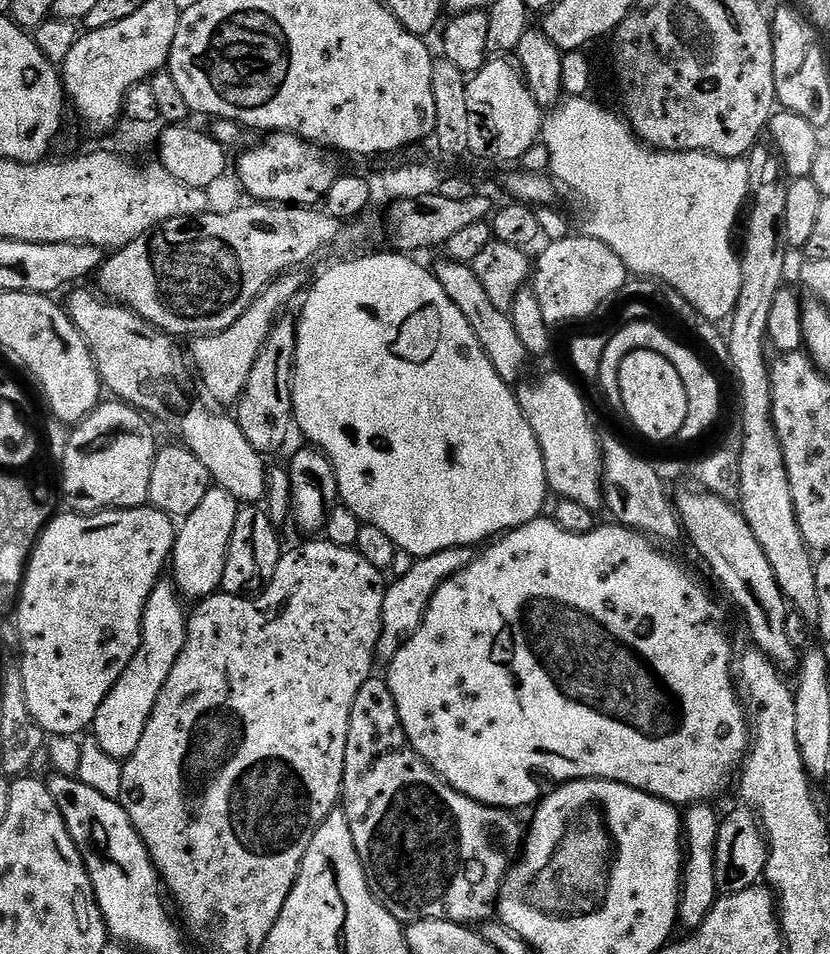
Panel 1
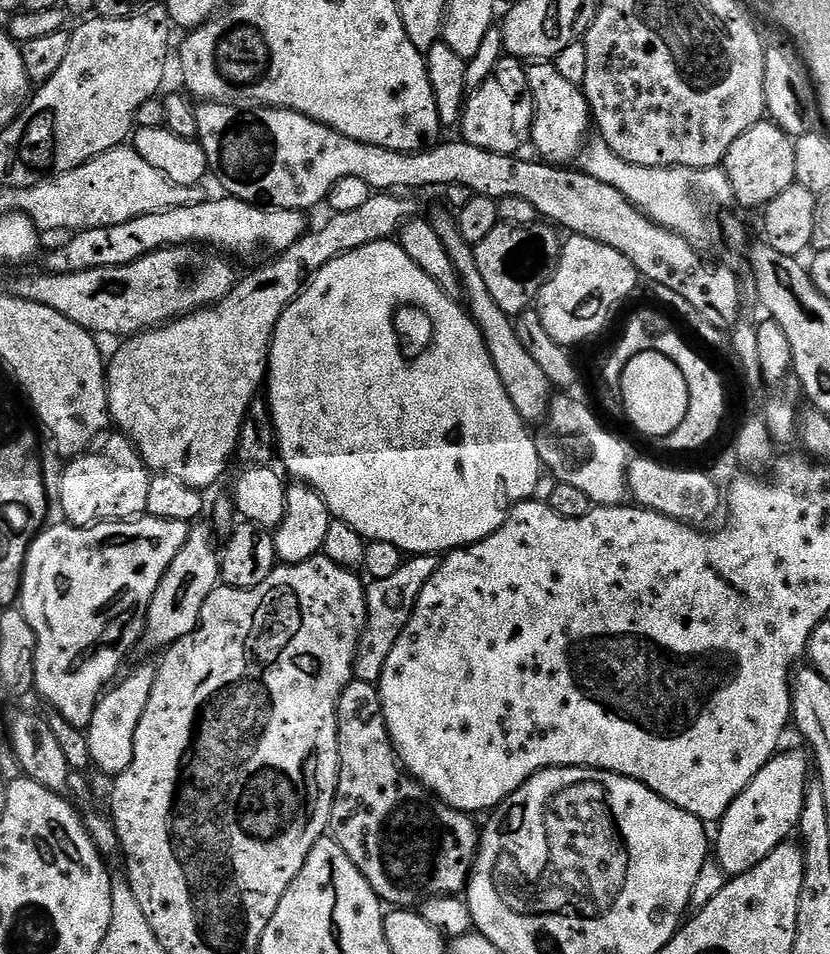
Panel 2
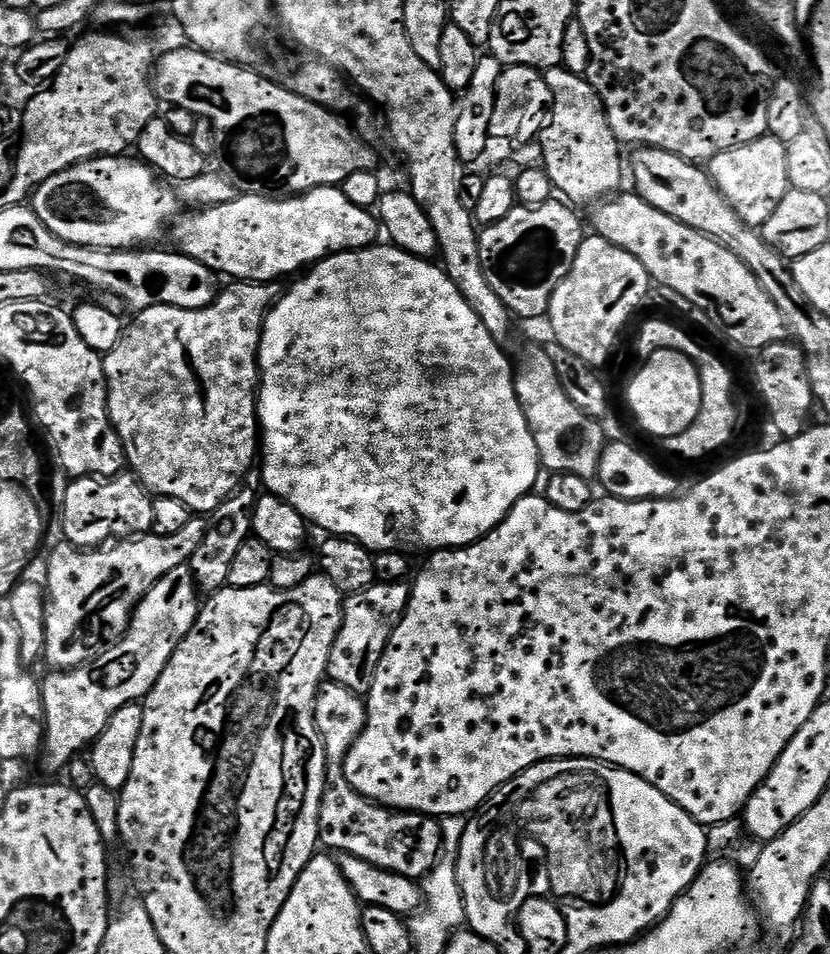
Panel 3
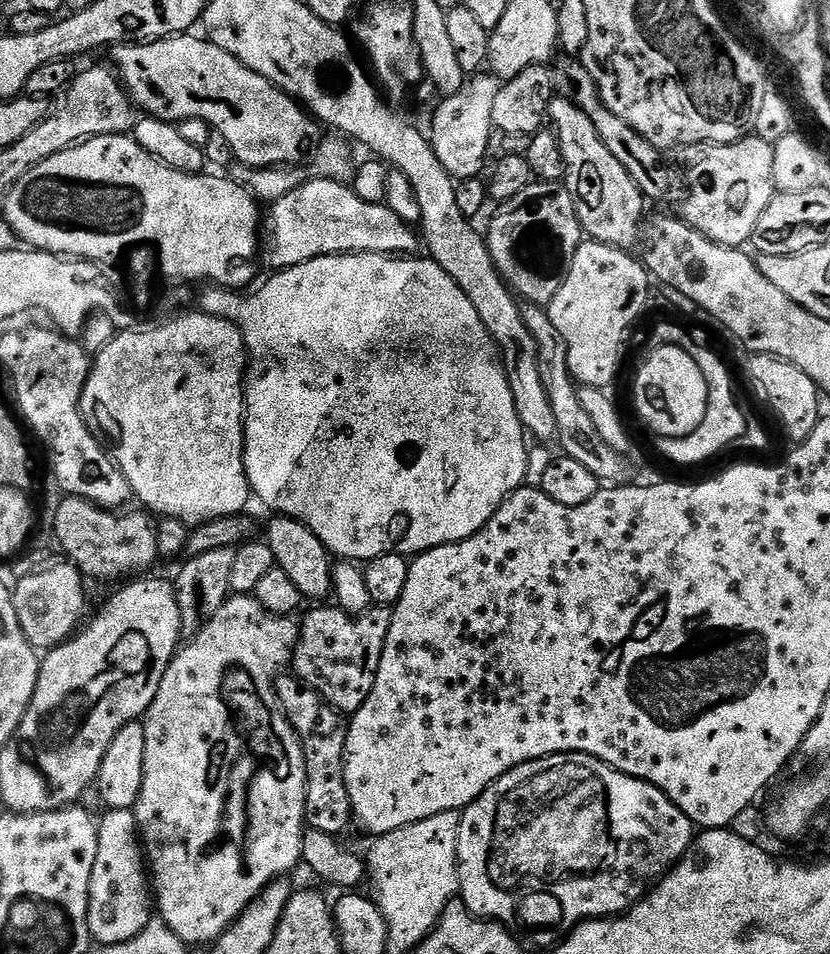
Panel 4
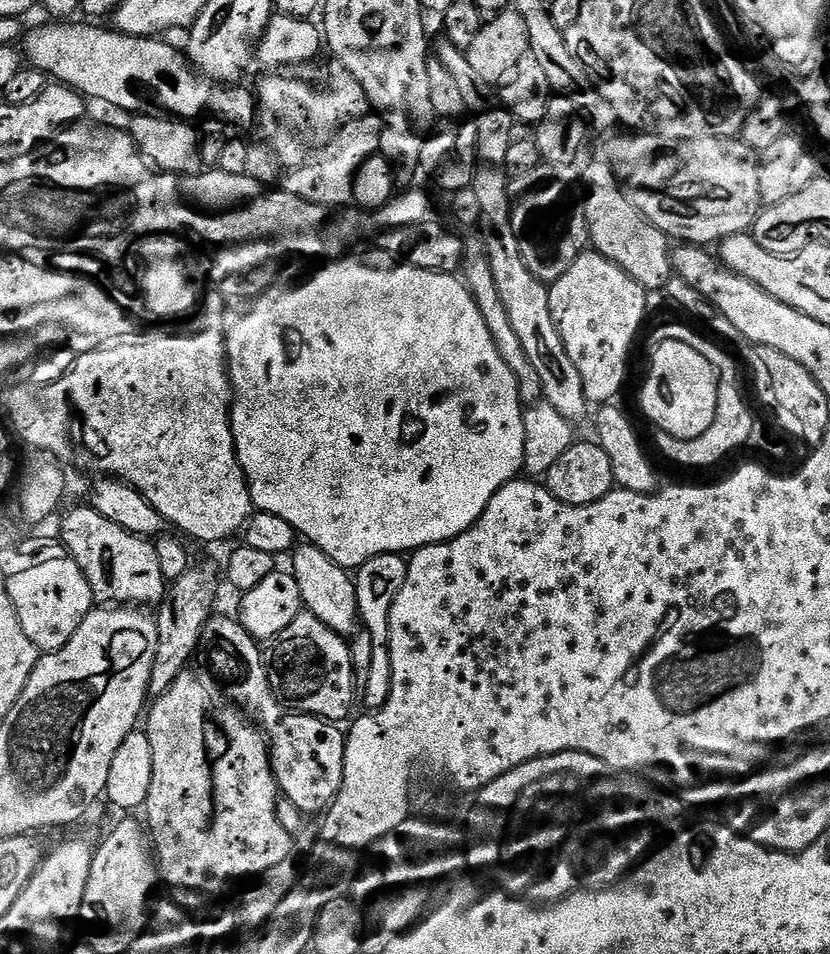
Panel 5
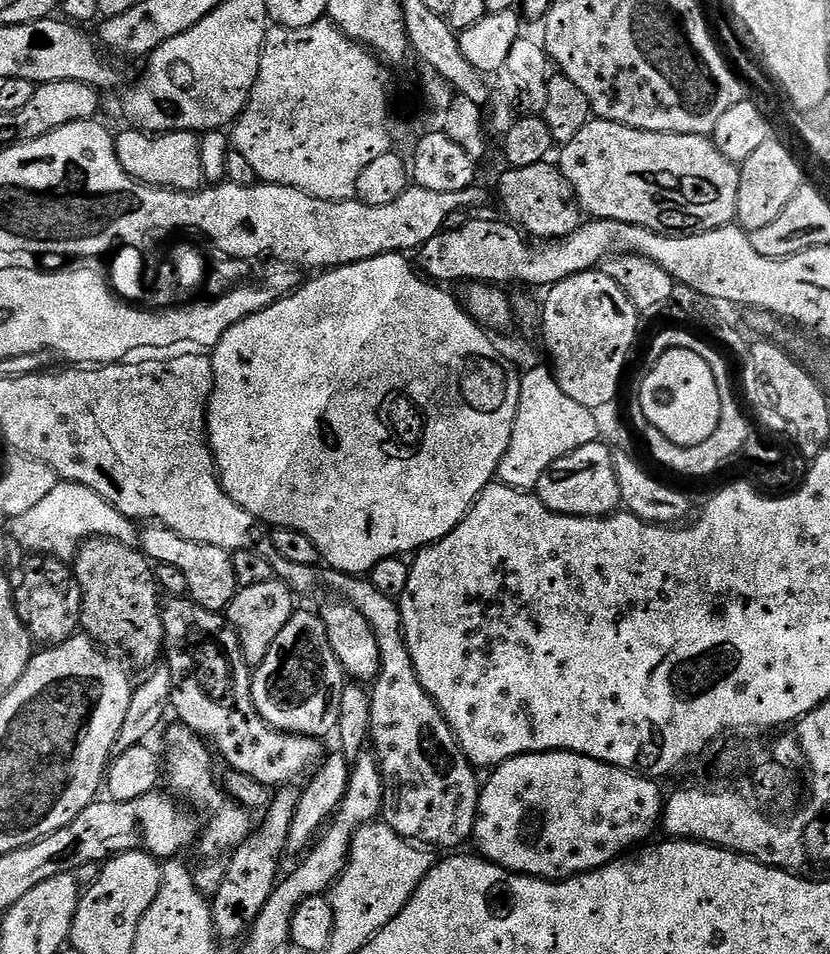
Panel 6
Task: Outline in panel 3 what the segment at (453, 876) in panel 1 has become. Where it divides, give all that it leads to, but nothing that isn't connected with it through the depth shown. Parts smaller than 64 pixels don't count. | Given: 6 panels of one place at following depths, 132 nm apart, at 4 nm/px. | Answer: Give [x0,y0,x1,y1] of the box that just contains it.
[314,679,440,878]

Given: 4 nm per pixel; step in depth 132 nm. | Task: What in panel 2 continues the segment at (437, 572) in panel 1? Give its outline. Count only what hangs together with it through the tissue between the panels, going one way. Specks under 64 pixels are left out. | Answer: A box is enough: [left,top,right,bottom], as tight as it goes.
[352,555,441,685]

